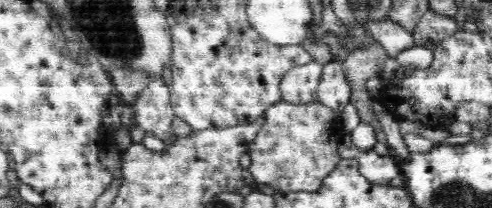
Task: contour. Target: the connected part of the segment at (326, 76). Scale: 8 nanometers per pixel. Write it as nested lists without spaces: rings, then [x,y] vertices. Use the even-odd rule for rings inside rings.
[[[331,60],[323,67],[318,84],[318,100],[337,113],[350,103],[350,87],[342,69],[343,65]]]

